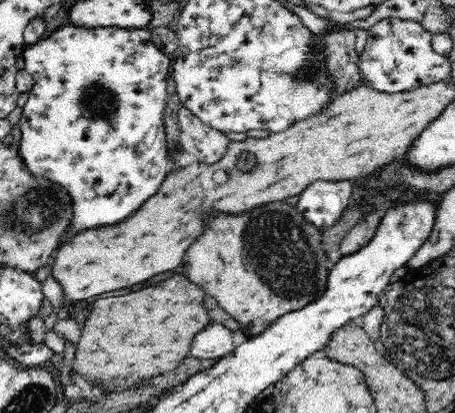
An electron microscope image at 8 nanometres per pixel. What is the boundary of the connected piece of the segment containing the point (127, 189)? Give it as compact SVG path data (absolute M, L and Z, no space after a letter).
M74 24L60 26L47 38L42 38L35 44L26 45L21 57L24 60L25 70L34 78L34 85L29 91L29 97L23 106L21 118L18 120L21 131L19 154L27 165L28 171L36 177L43 177L63 187L70 196L74 219L71 219L70 227L62 238L62 244L71 241L80 231L97 229L100 227L116 226L125 221L128 216L140 210L142 203L148 201L166 179L168 173L174 169L170 167L167 133L165 132L165 117L168 85L166 81L170 76L170 59L168 54L160 51L152 42L148 29L122 29L121 27L93 27L74 26Z

